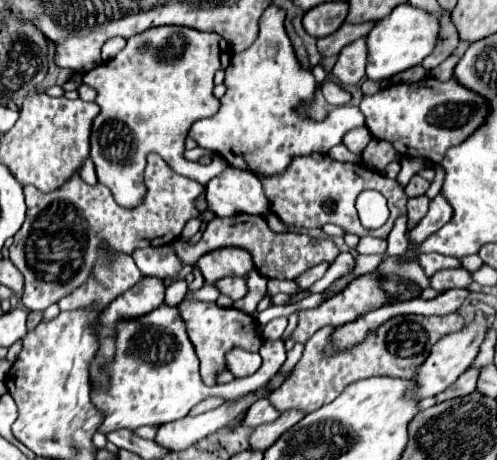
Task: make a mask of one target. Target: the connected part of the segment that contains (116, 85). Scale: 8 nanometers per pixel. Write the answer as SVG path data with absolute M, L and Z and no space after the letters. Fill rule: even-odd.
M161 26L161 28L149 28L149 32L139 32L137 36L131 36L127 40L127 46L113 60L109 60L85 74L85 84L89 84L97 90L99 96L95 98L95 102L101 106L99 116L93 120L91 160L95 162L99 182L111 190L113 198L117 200L117 204L121 204L121 208L135 208L137 204L141 204L141 200L145 200L143 170L145 170L149 152L165 154L167 164L175 172L179 172L181 176L193 178L204 186L226 168L227 162L217 156L208 165L185 160L183 142L195 120L211 118L217 114L219 100L213 94L213 88L215 88L213 76L219 68L227 66L229 62L231 62L231 48L215 32L199 32L193 28ZM145 42L149 42L151 48L147 54L141 54L139 46Z

